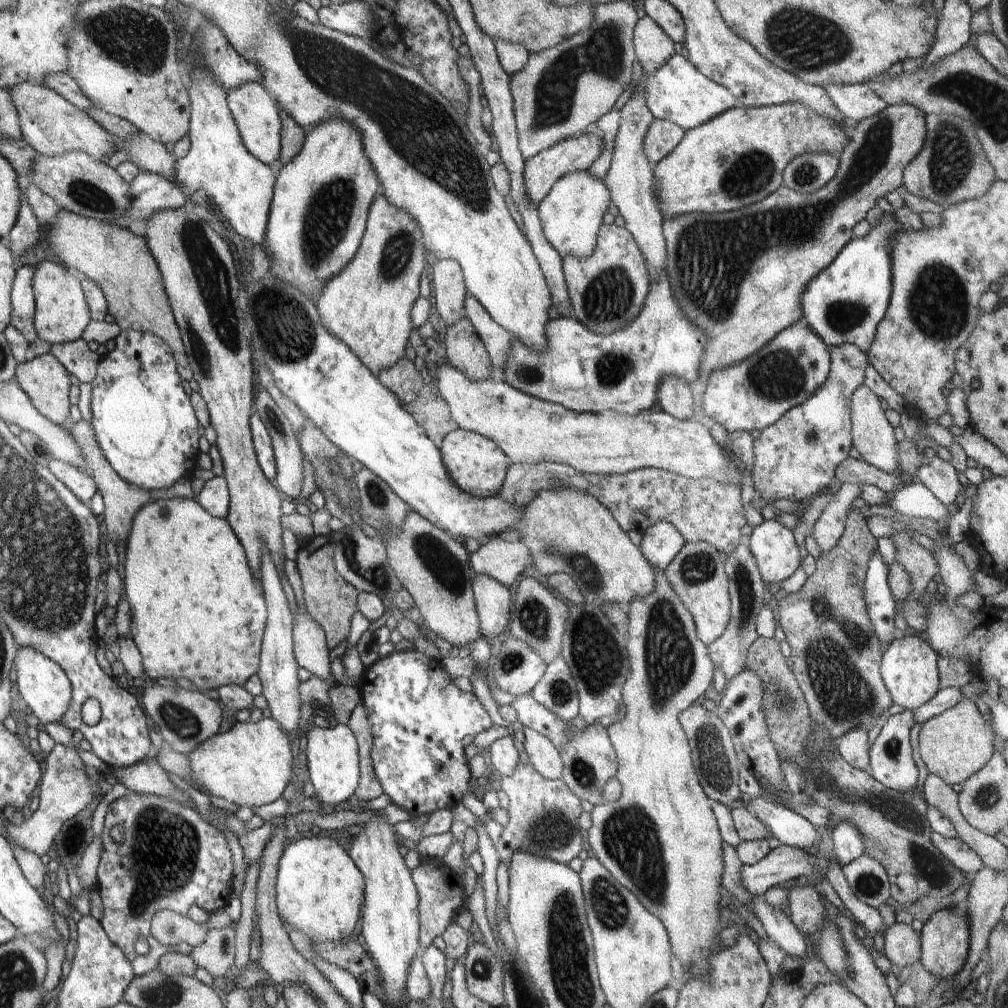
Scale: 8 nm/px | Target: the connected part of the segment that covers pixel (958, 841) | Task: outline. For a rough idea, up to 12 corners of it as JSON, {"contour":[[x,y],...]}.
{"contour":[[930,833],[933,845],[957,868],[973,877],[982,859],[960,837]]}

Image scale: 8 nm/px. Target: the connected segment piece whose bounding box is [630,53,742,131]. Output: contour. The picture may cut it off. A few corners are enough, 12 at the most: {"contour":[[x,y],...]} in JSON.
{"contour":[[674,53],[642,85],[655,119],[696,128],[741,102]]}

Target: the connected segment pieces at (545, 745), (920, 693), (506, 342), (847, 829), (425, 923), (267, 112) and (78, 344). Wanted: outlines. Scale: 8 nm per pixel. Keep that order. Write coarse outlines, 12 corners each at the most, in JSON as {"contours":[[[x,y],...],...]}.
{"contours":[[[528,727],[524,748],[531,765],[548,780],[561,779],[559,750]],[[908,635],[890,644],[880,674],[912,711],[940,690],[937,656]],[[468,293],[464,317],[484,343],[496,373],[503,370],[513,334]],[[852,821],[830,833],[840,865],[865,854],[862,833]],[[422,857],[411,875],[419,944],[432,945],[466,905],[443,861]],[[259,82],[227,92],[248,152],[276,167],[279,108]],[[84,339],[51,353],[77,382],[96,378],[102,356]]]}

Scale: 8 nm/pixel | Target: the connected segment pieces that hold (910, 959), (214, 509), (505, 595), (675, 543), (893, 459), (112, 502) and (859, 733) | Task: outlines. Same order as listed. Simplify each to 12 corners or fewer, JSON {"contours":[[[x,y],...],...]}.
{"contours":[[[895,922],[884,955],[901,969],[921,960],[918,927]],[[220,475],[204,483],[194,500],[212,516],[225,519],[230,497]],[[490,575],[473,576],[479,633],[502,639],[513,595]],[[666,521],[642,531],[640,550],[664,571],[686,542]],[[866,385],[851,396],[851,437],[864,461],[899,466],[894,428]],[[91,422],[61,426],[80,447],[105,504],[107,536],[126,542],[150,493],[109,465]],[[856,727],[835,740],[850,766],[871,774],[867,732]]]}

